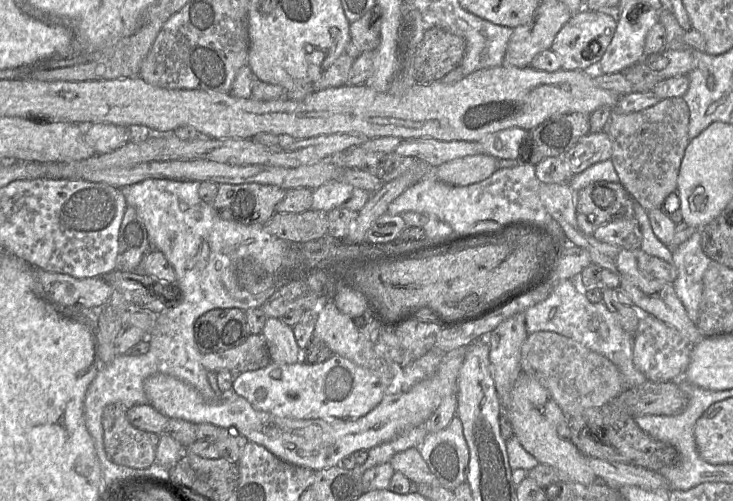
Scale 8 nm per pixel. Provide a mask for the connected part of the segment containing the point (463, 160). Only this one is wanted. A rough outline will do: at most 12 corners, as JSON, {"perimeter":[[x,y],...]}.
{"perimeter":[[478,154],[435,167],[438,180],[468,186],[498,170],[498,158]]}

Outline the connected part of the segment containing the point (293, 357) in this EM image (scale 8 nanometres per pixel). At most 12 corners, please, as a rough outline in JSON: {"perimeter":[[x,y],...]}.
{"perimeter":[[268,318],[262,334],[272,363],[298,362],[293,327]]}

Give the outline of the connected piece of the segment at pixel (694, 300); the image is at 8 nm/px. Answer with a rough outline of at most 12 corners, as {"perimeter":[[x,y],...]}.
{"perimeter":[[701,232],[673,248],[672,285],[689,318],[699,318],[703,275],[712,261]]}

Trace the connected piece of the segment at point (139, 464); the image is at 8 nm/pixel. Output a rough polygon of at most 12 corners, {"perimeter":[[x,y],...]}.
{"perimeter":[[128,407],[104,408],[105,451],[134,469],[155,463],[160,435],[134,427]]}

